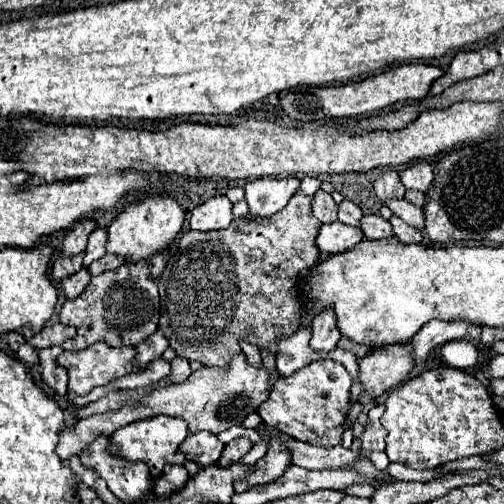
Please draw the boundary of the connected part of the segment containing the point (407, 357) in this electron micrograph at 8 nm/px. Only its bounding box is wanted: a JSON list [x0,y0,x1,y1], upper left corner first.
[358,342,412,402]

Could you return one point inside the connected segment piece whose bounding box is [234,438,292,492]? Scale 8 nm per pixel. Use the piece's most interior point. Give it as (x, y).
(273, 464)

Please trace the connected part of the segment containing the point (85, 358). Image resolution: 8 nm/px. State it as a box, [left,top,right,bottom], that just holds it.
[56,342,140,396]

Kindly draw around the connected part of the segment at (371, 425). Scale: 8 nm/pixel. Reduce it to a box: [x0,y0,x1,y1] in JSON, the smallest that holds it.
[360,402,386,452]

